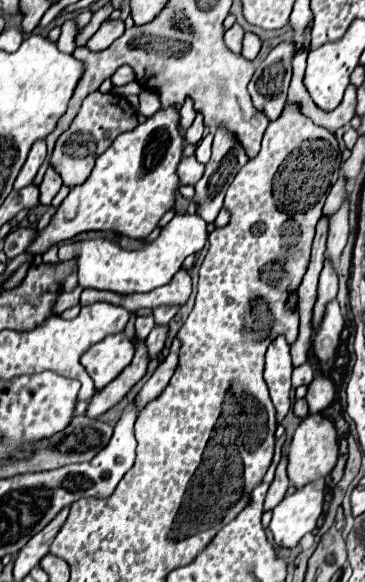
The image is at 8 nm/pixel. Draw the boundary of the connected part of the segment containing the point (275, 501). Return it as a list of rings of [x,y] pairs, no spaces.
[[[282,446],[282,458],[278,462],[278,468],[276,468],[276,478],[274,482],[270,484],[270,490],[266,494],[266,500],[264,500],[264,510],[270,510],[274,506],[278,506],[286,494],[286,488],[288,488],[288,474],[286,474],[286,466],[288,466],[288,448]]]

